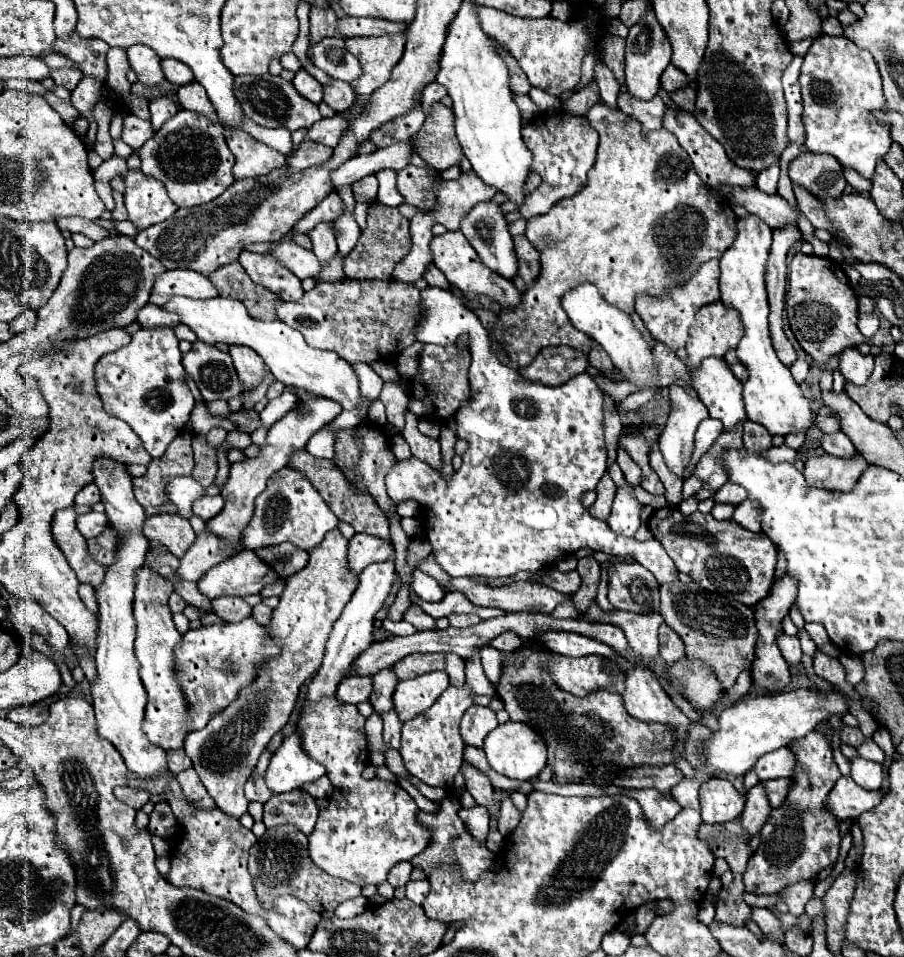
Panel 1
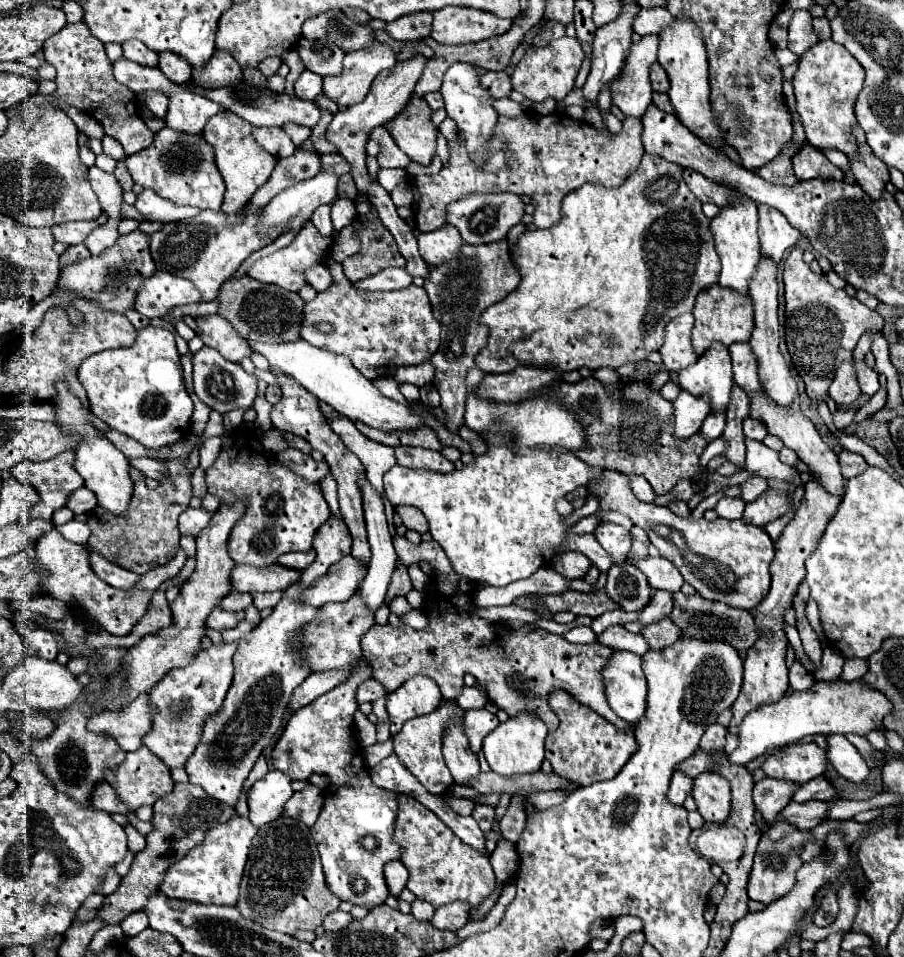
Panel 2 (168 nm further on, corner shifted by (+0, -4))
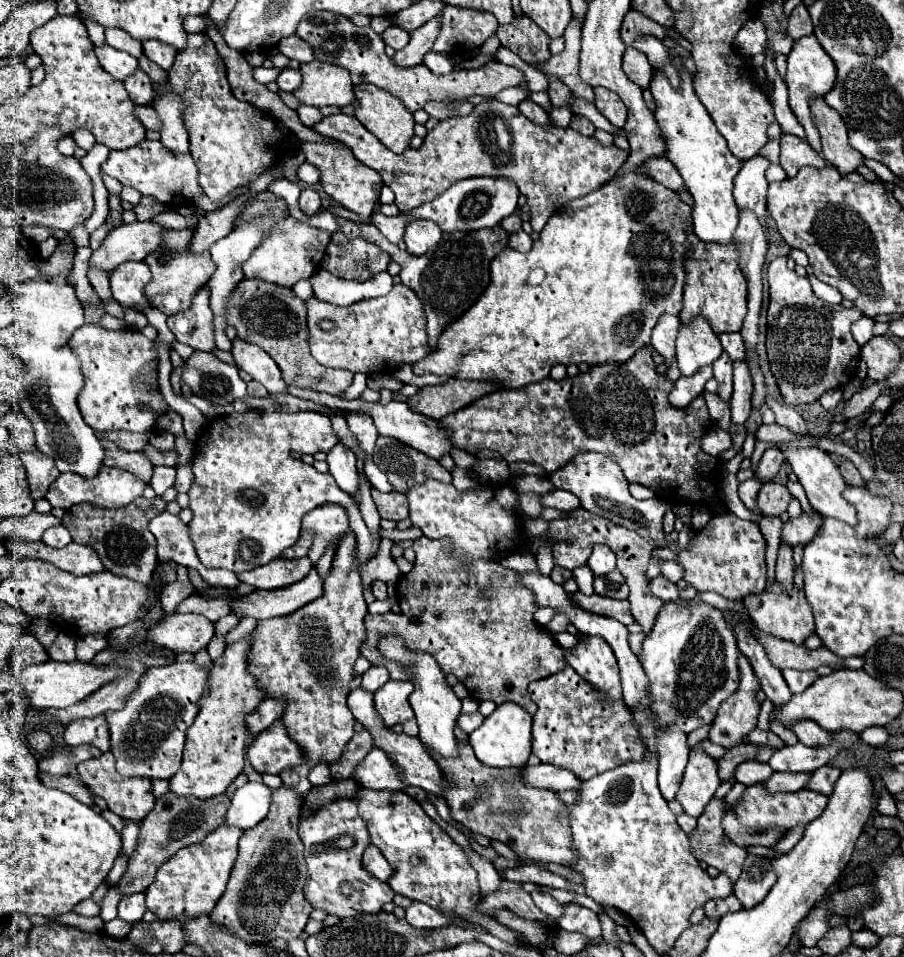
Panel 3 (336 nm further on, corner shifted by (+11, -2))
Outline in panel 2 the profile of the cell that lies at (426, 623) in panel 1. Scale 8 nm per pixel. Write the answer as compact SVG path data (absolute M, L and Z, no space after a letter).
M398 596L398 598L394 598L392 602L390 602L390 612L394 612L396 616L404 616L404 614L408 614L408 612L412 612L414 608L408 604L408 600L404 598L404 596Z

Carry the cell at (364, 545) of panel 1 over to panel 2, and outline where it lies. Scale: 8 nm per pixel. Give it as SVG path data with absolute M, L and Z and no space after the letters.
M348 554L340 562L336 562L336 566L330 566L328 574L316 580L300 596L300 600L312 606L324 606L328 602L346 602L358 592L358 586L364 580L366 568L368 566L362 560Z

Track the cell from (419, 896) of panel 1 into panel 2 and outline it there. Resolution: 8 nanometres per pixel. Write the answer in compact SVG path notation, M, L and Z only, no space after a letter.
M416 898L416 900L412 902L412 914L414 914L418 920L430 920L430 918L434 916L434 908L432 908L432 904Z

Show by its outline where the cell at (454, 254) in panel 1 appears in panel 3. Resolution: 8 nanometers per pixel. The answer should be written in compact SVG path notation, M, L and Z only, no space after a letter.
M411 220L405 228L405 246L413 256L423 256L439 244L443 232L431 220Z

